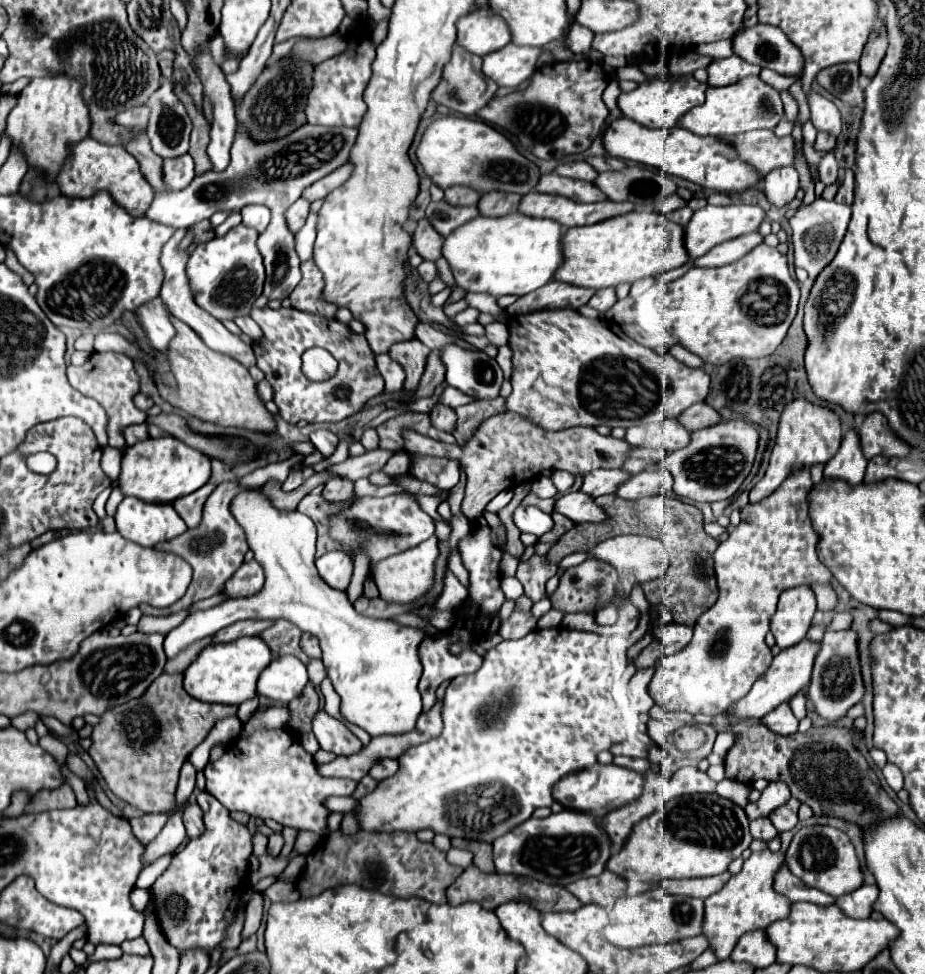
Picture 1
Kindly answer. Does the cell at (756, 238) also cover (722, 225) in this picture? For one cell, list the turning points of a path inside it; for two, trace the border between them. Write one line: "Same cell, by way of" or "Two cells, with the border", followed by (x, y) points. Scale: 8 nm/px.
Two cells, with the border (694, 261), (723, 242), (758, 231)

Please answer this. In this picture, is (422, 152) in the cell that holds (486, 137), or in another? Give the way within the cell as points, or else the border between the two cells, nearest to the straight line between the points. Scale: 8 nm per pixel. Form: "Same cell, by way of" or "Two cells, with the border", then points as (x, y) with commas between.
Same cell, by way of (459, 153)

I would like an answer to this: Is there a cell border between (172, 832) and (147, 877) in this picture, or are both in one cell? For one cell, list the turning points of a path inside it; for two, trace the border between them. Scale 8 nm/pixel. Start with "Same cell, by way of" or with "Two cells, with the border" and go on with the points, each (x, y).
Two cells, with the border (144, 867), (153, 864), (153, 862), (155, 862), (159, 857), (163, 855), (176, 852)

